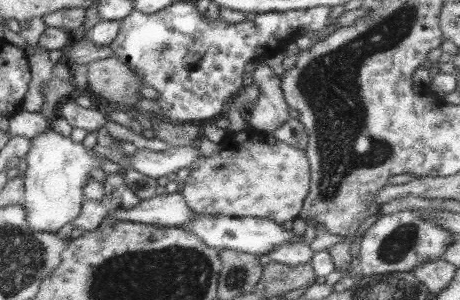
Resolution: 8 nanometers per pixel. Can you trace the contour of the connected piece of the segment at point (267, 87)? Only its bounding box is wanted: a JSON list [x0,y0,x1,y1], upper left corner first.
[249,63,288,133]

